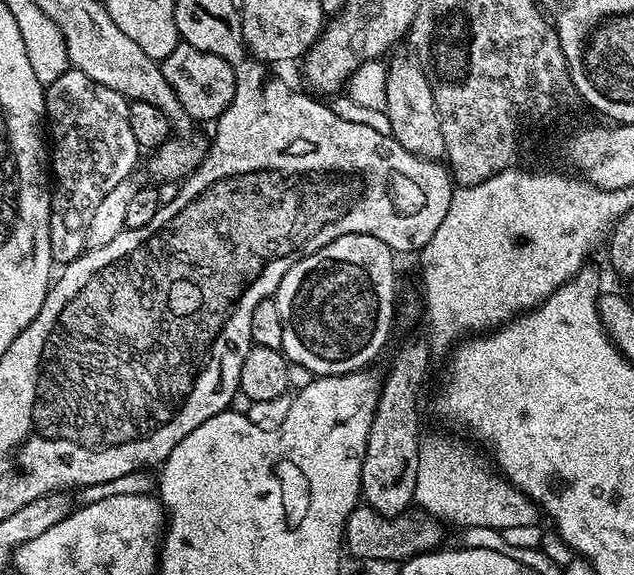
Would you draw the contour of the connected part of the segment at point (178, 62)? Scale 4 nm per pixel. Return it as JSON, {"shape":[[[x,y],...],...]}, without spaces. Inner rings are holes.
{"shape":[[[178,43],[175,51],[171,51],[171,55],[164,57],[159,64],[163,79],[171,83],[171,91],[175,91],[179,103],[183,103],[183,111],[187,111],[187,115],[192,117],[194,122],[213,123],[223,115],[223,111],[227,111],[235,95],[235,75],[227,59],[201,51],[199,47]]]}

